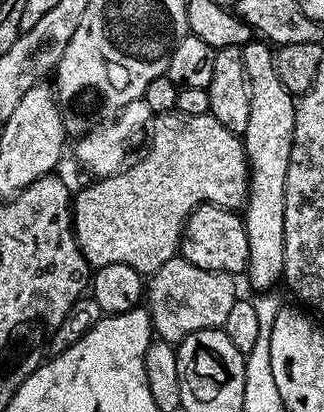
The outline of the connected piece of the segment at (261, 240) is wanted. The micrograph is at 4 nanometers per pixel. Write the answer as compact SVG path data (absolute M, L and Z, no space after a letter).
M250 41L241 52L251 97L247 129L243 132L245 155L249 158L249 193L243 207L249 250L247 276L255 290L265 291L279 283L285 273L285 178L297 109L295 96L275 73L274 48L265 41Z

